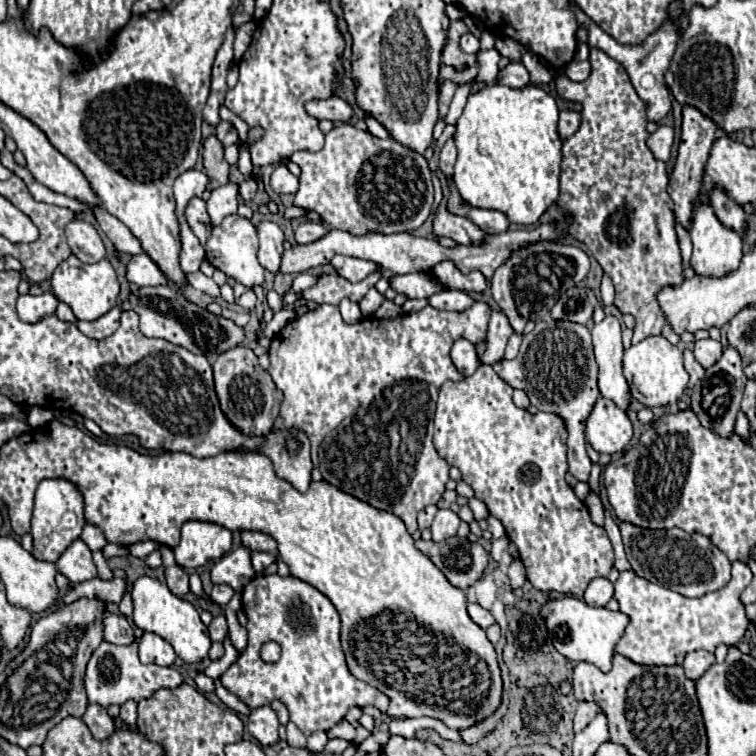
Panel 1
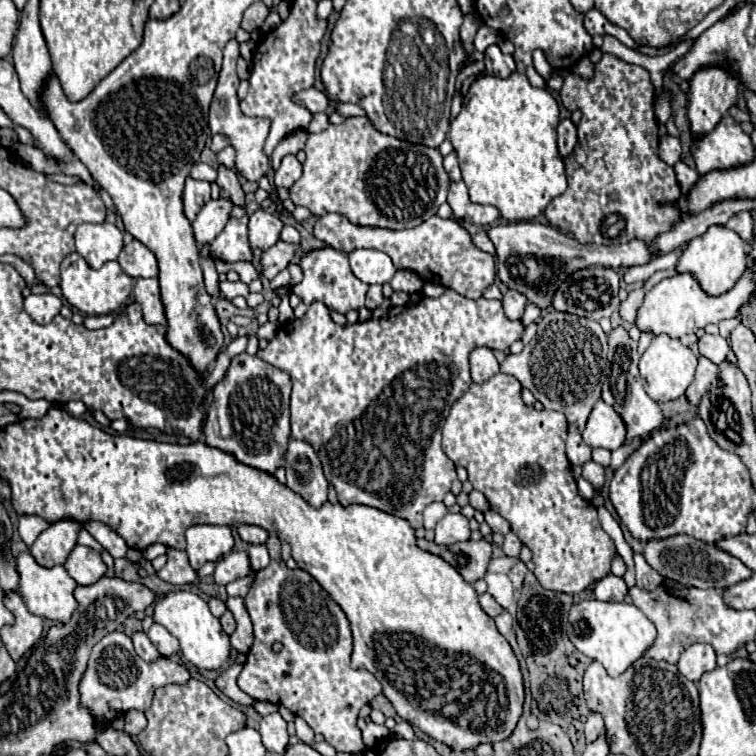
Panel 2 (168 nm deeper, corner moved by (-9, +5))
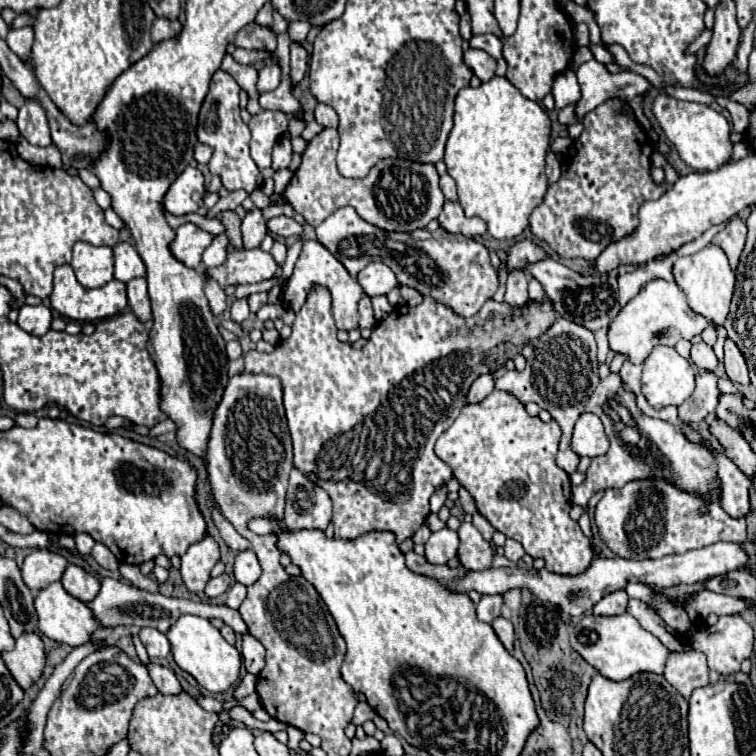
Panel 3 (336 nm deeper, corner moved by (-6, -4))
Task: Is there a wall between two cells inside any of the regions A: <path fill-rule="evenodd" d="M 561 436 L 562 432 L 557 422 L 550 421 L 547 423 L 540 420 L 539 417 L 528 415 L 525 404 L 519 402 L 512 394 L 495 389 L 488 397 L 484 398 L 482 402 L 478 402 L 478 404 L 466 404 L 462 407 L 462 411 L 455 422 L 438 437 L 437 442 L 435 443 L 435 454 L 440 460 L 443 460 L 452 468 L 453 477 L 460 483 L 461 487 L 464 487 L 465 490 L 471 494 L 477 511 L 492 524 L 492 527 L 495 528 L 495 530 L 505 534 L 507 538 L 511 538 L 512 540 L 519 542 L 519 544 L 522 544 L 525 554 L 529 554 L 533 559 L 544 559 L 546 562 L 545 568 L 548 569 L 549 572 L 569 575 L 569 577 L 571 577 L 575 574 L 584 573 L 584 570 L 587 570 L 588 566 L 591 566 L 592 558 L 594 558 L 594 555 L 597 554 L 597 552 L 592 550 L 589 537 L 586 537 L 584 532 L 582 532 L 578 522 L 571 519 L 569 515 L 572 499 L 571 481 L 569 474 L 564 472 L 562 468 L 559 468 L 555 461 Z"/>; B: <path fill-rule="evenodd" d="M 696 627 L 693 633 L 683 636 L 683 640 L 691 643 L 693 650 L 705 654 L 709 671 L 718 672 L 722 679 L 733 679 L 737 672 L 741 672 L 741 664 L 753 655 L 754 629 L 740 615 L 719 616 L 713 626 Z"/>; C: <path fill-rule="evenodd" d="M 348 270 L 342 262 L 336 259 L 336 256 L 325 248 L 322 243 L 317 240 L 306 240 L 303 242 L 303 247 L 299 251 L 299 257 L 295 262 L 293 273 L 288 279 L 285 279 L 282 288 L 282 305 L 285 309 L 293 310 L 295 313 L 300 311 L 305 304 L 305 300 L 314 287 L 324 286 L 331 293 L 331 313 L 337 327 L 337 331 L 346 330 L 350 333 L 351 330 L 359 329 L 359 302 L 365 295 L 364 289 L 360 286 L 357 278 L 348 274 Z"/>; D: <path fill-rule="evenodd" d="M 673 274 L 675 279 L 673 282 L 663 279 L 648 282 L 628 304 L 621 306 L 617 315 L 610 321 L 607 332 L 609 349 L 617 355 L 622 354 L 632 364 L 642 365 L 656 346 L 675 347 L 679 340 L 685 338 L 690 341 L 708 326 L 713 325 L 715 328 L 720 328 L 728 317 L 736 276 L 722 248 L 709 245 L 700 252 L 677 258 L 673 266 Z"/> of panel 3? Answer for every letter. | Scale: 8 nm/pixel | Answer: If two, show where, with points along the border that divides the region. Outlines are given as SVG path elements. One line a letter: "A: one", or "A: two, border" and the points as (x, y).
A: one
B: one
C: one
D: two, border (675, 280), (676, 285), (685, 296), (687, 304), (711, 324)

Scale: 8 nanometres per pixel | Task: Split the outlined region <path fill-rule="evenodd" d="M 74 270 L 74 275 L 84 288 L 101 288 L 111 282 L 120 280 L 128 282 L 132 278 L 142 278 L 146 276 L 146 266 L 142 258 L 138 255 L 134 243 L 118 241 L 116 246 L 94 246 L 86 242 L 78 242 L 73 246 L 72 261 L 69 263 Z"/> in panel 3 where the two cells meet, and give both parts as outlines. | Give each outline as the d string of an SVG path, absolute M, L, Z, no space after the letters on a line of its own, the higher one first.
M118 241L112 247L114 257L114 279L120 282L128 282L132 278L142 278L146 276L146 266L142 258L138 255L134 243Z
M78 242L73 246L72 261L69 265L84 288L101 288L115 280L112 247Z

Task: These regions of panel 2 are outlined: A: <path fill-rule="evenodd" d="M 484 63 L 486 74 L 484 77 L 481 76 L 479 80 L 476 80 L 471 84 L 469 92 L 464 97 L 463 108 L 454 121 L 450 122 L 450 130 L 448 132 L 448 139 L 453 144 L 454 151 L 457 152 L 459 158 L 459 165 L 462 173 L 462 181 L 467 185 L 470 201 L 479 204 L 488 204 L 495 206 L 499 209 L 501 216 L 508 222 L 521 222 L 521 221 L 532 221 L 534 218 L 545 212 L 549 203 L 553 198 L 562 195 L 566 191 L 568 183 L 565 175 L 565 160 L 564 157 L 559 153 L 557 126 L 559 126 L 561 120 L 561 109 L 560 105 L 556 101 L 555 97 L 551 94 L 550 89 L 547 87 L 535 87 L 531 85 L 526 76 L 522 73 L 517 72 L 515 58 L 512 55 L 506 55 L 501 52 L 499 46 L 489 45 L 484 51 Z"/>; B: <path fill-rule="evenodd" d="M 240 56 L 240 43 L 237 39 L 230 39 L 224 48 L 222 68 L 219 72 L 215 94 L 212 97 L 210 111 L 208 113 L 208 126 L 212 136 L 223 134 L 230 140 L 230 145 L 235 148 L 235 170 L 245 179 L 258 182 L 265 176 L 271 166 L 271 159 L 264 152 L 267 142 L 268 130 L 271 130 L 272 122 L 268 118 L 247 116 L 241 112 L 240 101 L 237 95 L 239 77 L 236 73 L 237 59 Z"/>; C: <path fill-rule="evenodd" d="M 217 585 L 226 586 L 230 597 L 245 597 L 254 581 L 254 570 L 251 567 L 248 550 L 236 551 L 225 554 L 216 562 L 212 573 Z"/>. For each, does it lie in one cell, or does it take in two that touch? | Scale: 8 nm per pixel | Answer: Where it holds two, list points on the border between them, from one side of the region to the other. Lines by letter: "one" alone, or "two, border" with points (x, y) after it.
A: two, border (516, 72), (513, 72), (507, 78), (487, 75)
B: one
C: two, border (253, 574), (235, 578), (226, 586)

